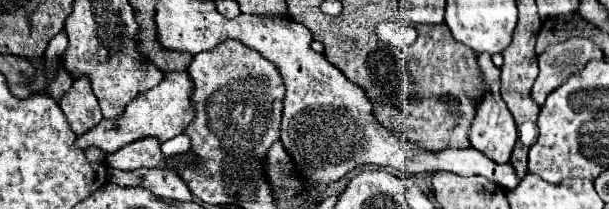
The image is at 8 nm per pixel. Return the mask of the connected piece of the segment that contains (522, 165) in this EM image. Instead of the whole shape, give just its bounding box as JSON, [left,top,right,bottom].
[510,139,528,177]

